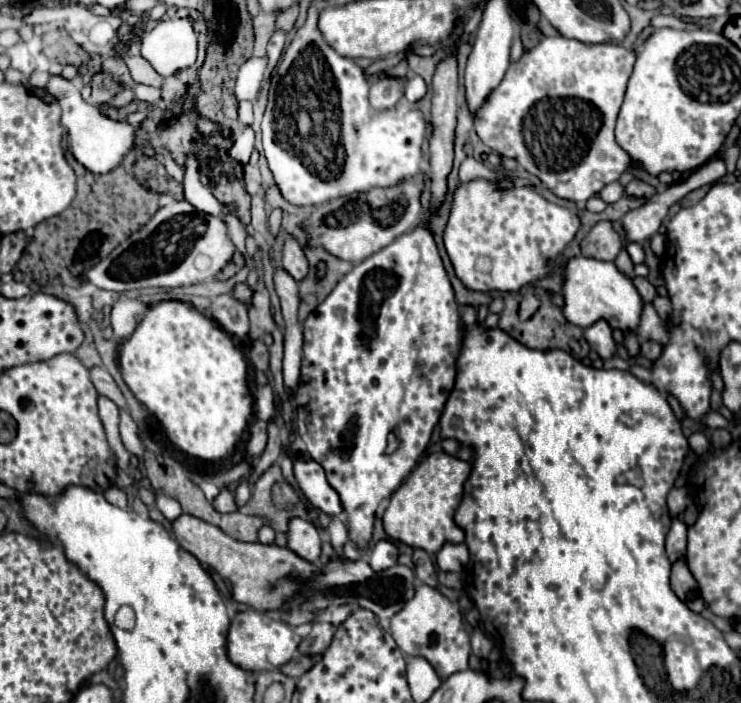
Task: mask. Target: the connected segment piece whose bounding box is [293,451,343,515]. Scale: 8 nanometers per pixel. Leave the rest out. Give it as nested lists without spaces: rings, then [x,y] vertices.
[[[297,451],[293,459],[295,459],[293,461],[293,475],[295,475],[295,481],[297,481],[299,489],[303,491],[305,499],[315,509],[319,509],[327,515],[341,515],[343,507],[341,507],[339,495],[329,485],[323,467],[303,451]]]

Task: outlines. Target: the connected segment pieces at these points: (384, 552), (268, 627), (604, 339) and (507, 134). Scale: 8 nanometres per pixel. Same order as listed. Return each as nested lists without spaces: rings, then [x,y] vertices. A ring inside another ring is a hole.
[[[379,541],[369,555],[369,565],[373,571],[385,571],[397,563],[397,555],[399,551],[391,541]]]
[[[245,609],[243,613],[235,615],[231,629],[229,629],[229,637],[227,637],[229,659],[249,671],[259,671],[259,669],[273,671],[293,659],[293,655],[301,643],[301,637],[295,633],[293,627],[289,627],[285,623],[275,623],[275,621],[259,623],[259,617],[263,617],[263,615],[259,615],[253,609]]]
[[[599,319],[591,327],[583,329],[583,335],[585,335],[589,347],[599,353],[599,357],[609,359],[609,357],[615,355],[617,347],[615,347],[615,341],[611,337],[611,327],[605,319]]]
[[[545,37],[509,67],[501,85],[489,95],[489,101],[485,101],[485,109],[473,119],[475,131],[485,145],[503,157],[515,159],[557,197],[585,203],[605,185],[617,181],[631,165],[631,157],[615,143],[613,129],[633,63],[635,53],[619,45],[587,45],[567,37]]]

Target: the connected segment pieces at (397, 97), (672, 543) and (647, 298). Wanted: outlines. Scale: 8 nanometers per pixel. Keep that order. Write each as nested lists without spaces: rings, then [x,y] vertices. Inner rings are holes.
[[[383,77],[383,79],[379,79],[379,81],[375,81],[373,85],[371,85],[371,91],[369,91],[369,103],[371,103],[371,107],[373,109],[377,109],[377,111],[385,111],[385,109],[393,109],[401,99],[403,99],[403,95],[405,95],[405,91],[403,91],[403,79],[399,79],[397,81],[397,87],[393,85],[391,87],[391,81],[387,79],[387,77]],[[387,87],[391,87],[391,91],[389,93],[385,93],[385,89]]]
[[[673,519],[673,525],[667,533],[667,557],[671,563],[685,559],[685,545],[687,545],[687,525],[681,519]]]
[[[633,277],[631,281],[633,281],[635,289],[639,291],[639,295],[641,295],[643,303],[651,303],[651,301],[655,299],[657,291],[655,291],[655,287],[653,287],[653,285],[651,285],[651,283],[649,283],[645,277]]]

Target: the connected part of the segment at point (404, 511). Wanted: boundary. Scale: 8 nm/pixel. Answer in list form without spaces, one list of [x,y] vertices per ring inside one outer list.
[[[447,453],[427,455],[407,477],[407,481],[391,495],[389,507],[383,515],[385,533],[413,549],[425,549],[435,555],[445,543],[463,543],[465,533],[455,525],[453,515],[461,503],[463,483],[471,473],[471,465]]]

